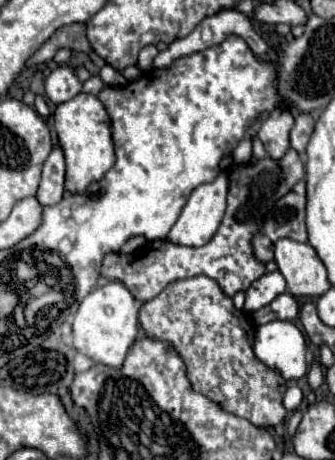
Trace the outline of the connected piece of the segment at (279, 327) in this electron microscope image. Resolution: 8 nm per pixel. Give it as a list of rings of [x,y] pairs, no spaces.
[[[273,320],[255,332],[255,356],[277,370],[285,380],[299,380],[307,374],[307,346],[301,330],[293,322]]]

